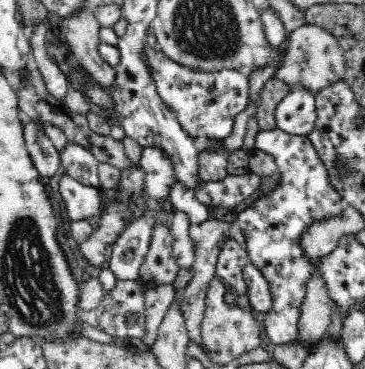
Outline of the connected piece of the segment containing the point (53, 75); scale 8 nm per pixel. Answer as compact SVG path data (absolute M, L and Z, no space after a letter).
M39 25L33 28L32 38L30 40L32 50L34 50L34 60L36 60L37 69L41 72L46 83L46 88L52 96L62 100L68 94L68 78L56 63L50 61L46 53L45 34L49 30L49 25Z

